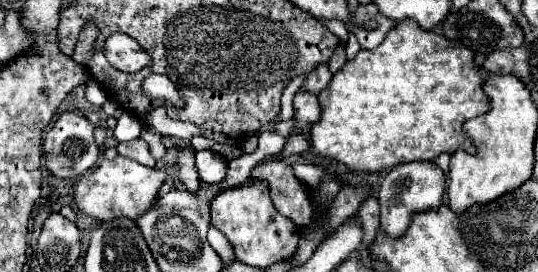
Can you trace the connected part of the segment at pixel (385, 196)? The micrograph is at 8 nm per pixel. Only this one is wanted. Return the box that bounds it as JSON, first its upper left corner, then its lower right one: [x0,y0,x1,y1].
[378,163,446,237]

